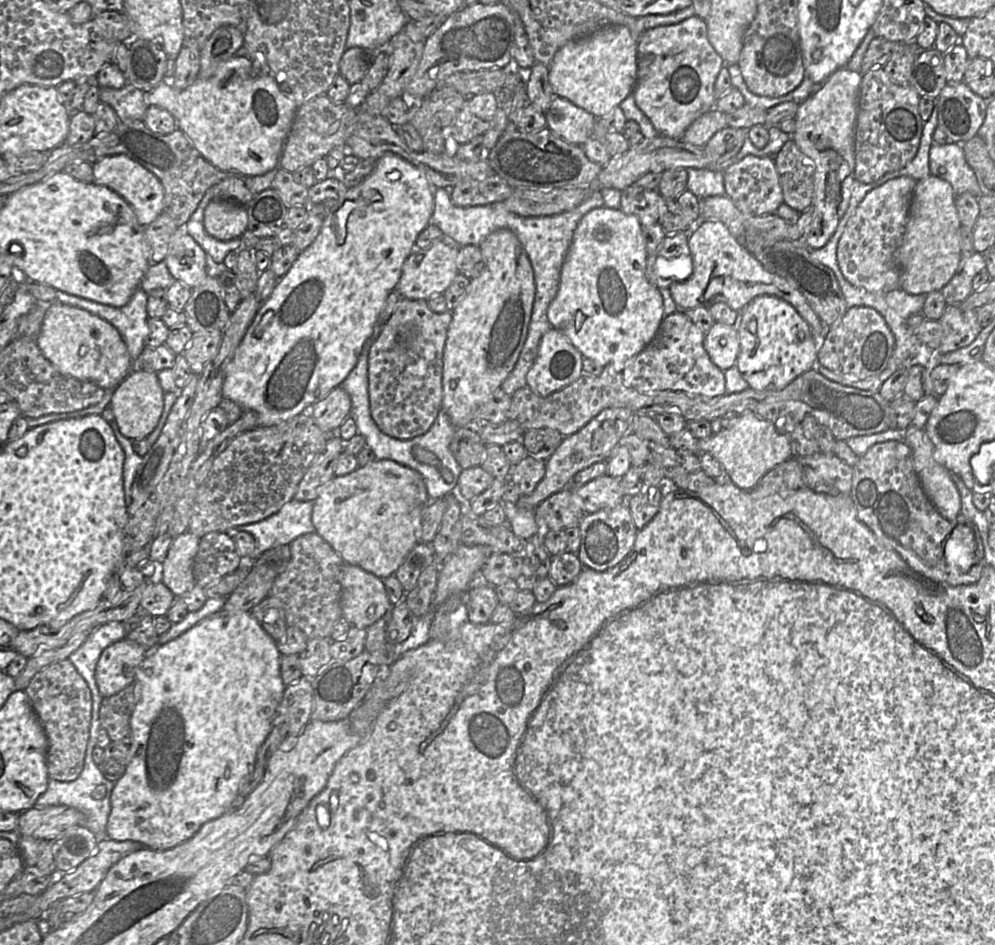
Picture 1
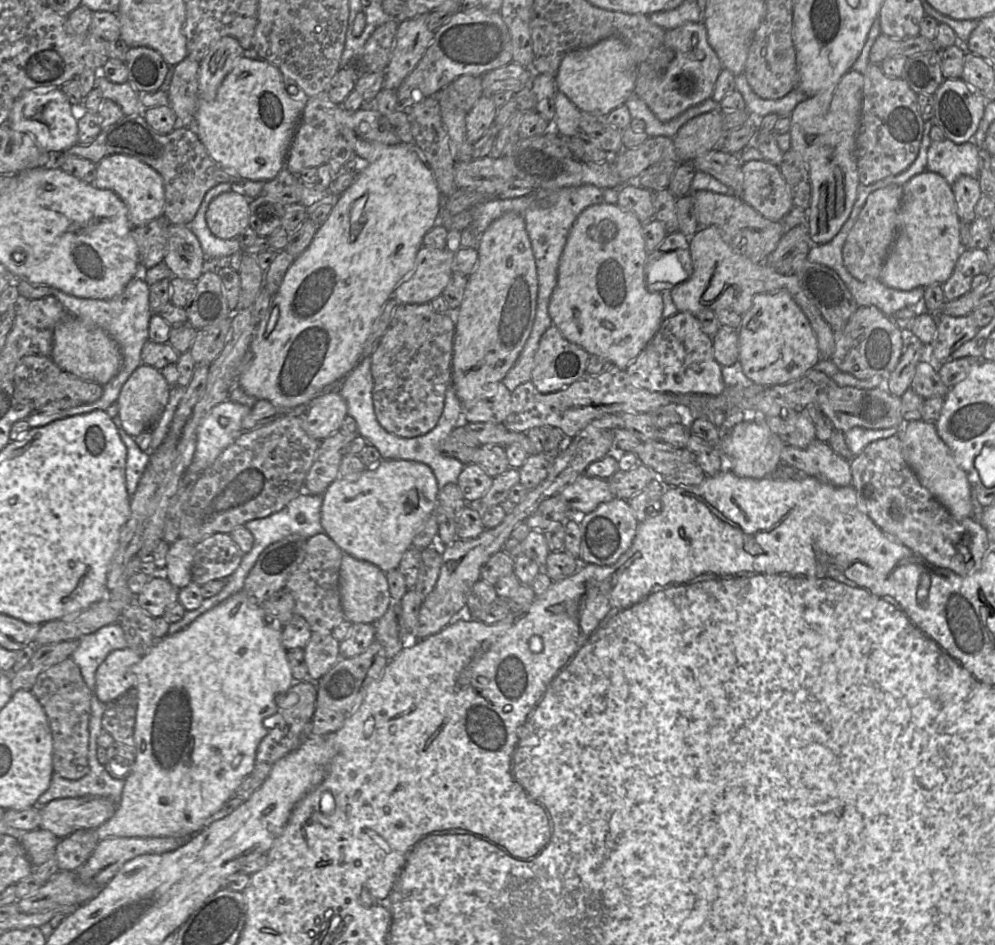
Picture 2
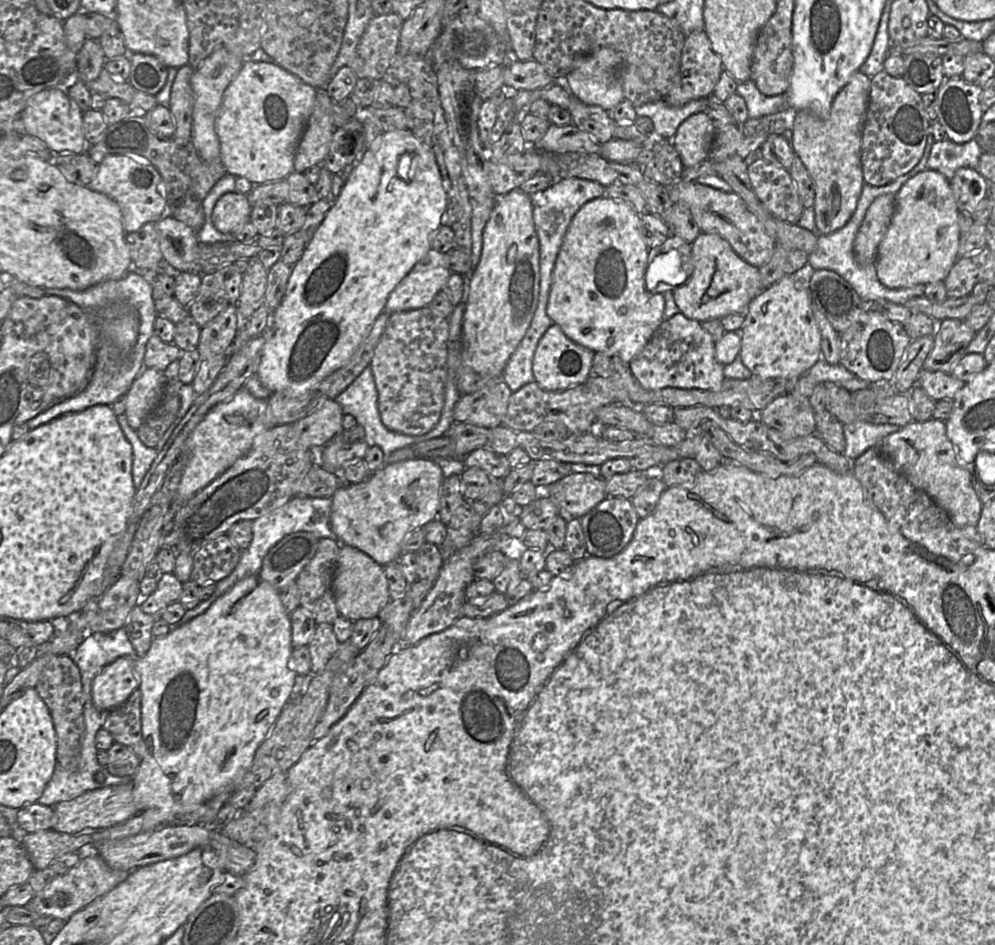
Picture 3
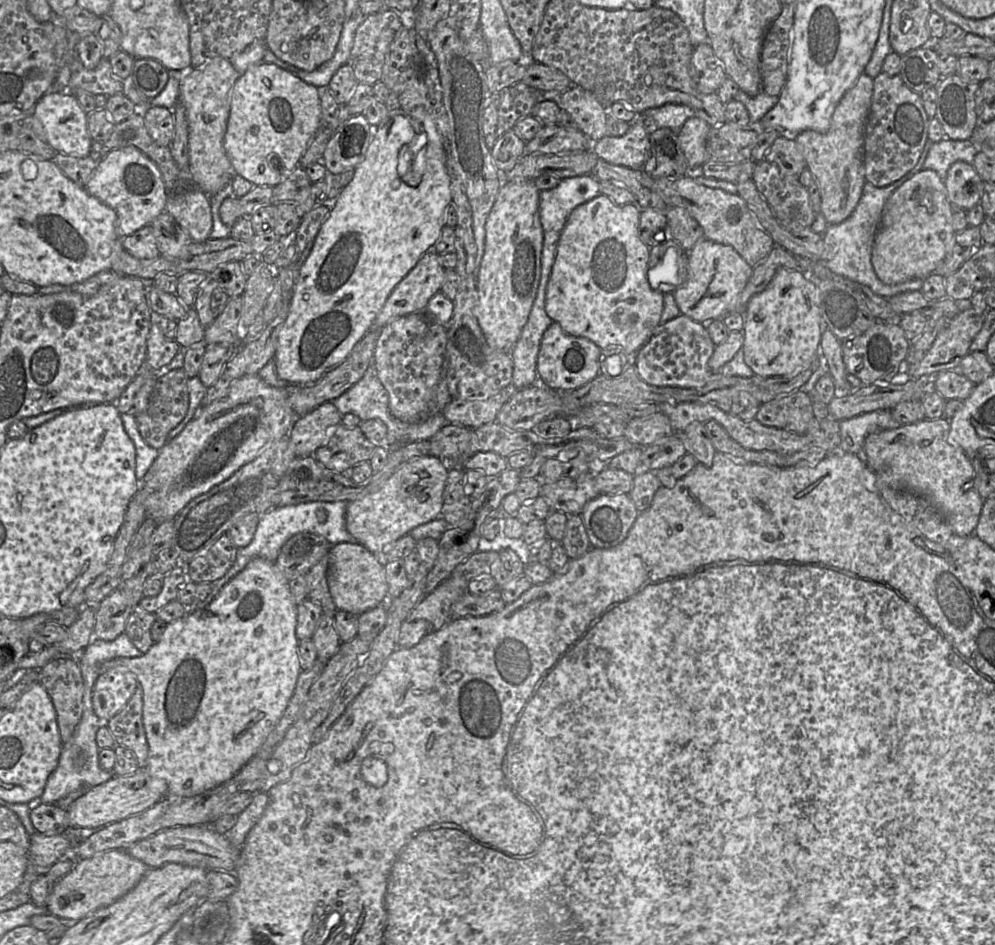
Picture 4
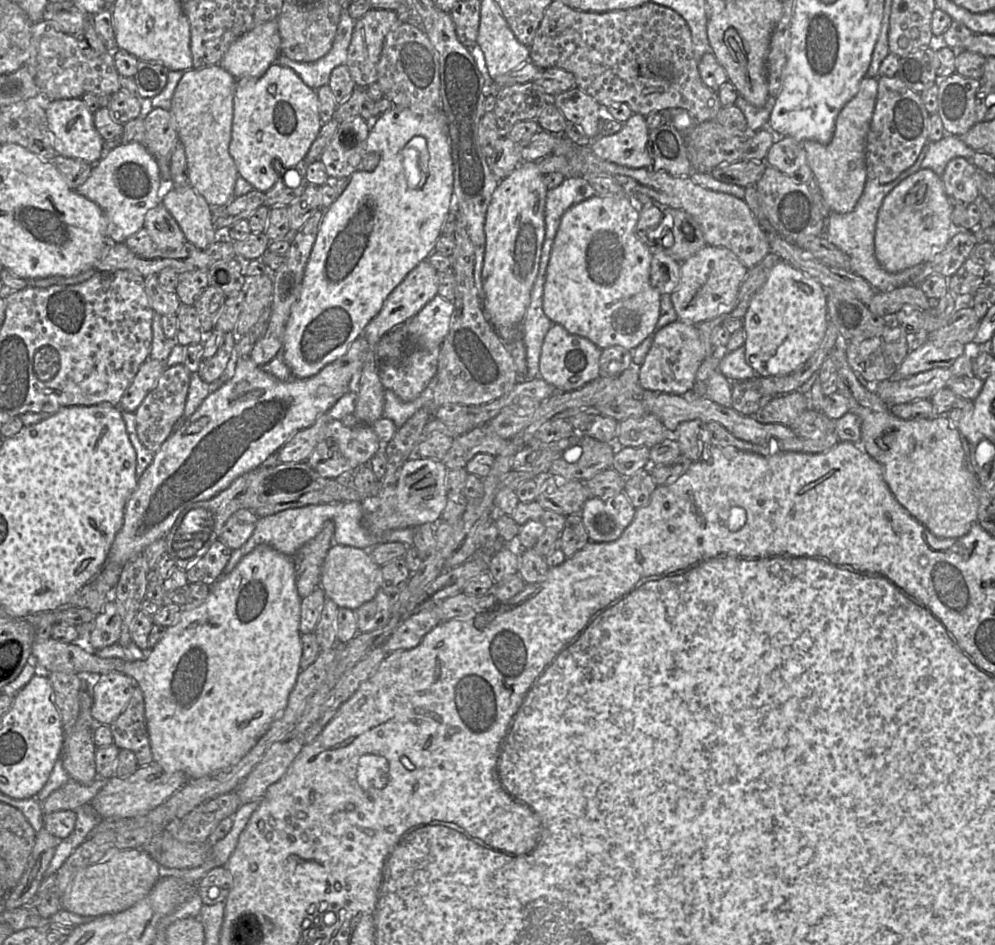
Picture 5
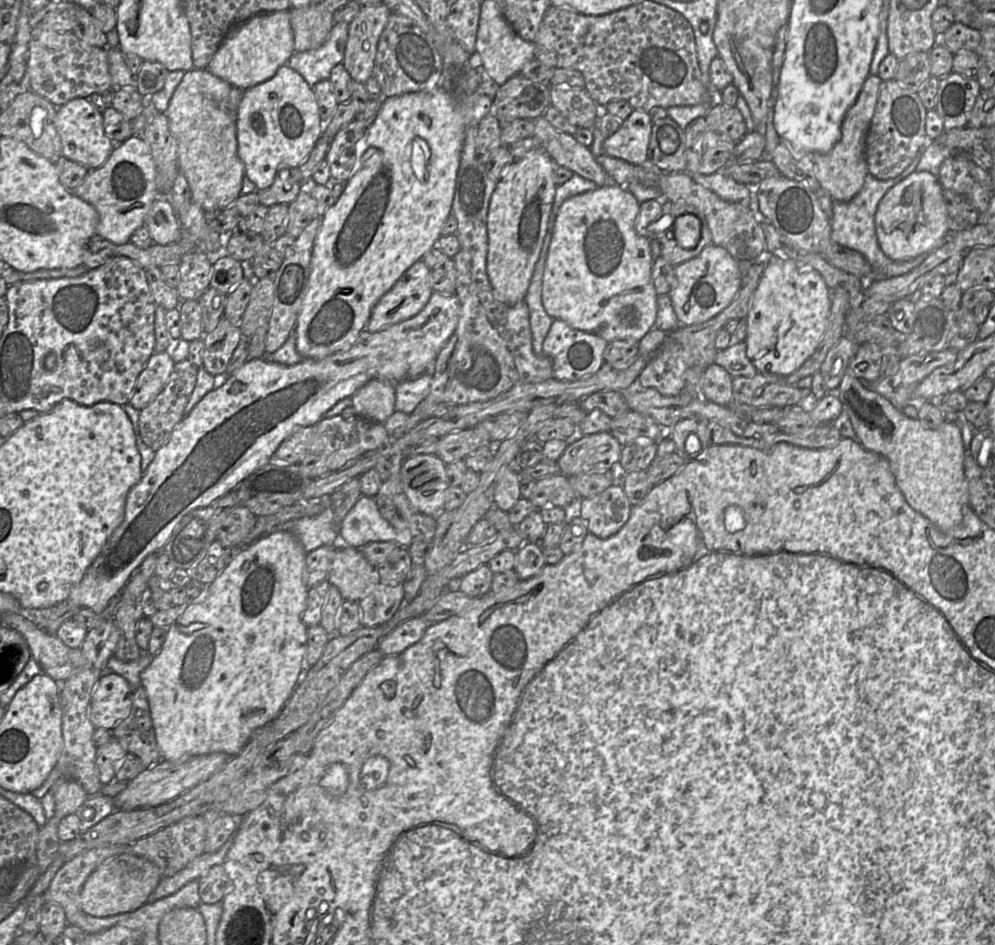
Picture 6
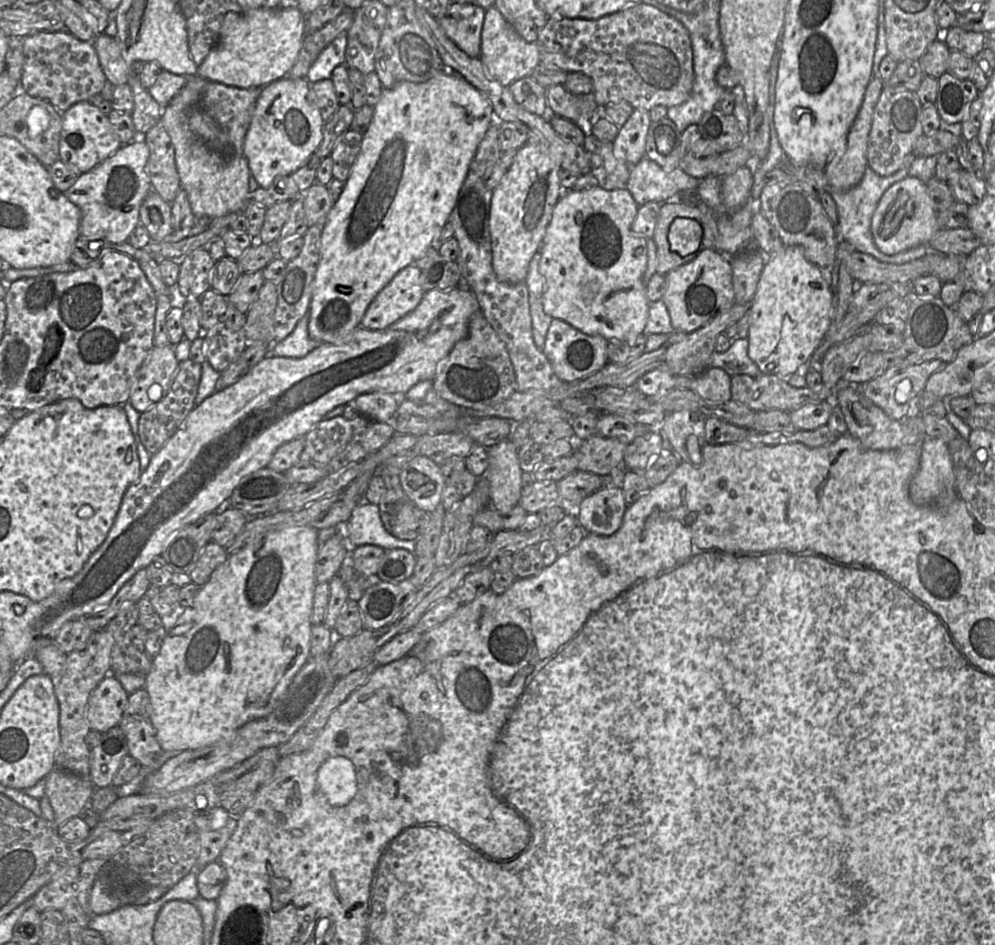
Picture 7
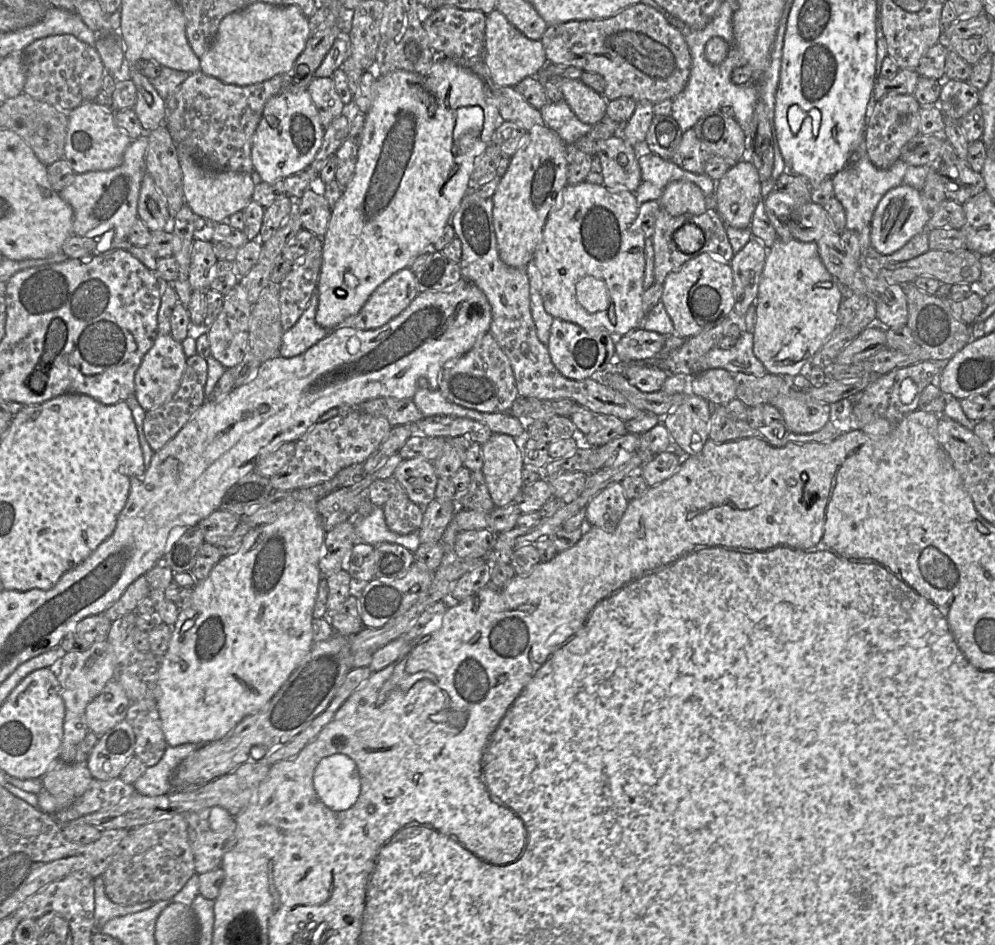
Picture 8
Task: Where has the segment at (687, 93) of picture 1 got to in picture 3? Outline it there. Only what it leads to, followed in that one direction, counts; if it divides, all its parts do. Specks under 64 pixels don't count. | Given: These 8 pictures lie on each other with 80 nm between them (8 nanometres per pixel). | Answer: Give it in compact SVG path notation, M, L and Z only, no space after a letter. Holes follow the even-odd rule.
M705 30L692 32L685 38L682 49L680 82L667 94L664 101L671 106L681 107L690 101L711 96L723 70L722 61L714 52Z

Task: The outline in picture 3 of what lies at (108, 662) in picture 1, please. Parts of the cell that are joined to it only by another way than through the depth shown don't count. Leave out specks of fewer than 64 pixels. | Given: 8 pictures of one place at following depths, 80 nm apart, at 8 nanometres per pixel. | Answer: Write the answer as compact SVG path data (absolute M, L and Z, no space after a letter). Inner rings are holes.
M119 657L96 675L92 684L92 702L96 709L109 712L119 707L139 687L140 678L133 670L134 660L133 657Z

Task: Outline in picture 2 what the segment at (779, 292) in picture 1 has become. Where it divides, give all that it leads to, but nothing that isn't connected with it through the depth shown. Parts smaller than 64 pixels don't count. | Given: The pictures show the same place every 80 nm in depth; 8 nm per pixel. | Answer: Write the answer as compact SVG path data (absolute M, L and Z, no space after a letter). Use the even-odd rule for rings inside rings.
M716 226L699 227L689 238L692 258L691 277L676 285L671 296L678 311L696 316L704 311L728 309L743 316L752 306L753 298L760 293L787 290L807 316L817 338L821 359L831 359L835 350L834 331L822 317L818 308L806 296L796 275L782 275L765 263L755 263L734 251Z

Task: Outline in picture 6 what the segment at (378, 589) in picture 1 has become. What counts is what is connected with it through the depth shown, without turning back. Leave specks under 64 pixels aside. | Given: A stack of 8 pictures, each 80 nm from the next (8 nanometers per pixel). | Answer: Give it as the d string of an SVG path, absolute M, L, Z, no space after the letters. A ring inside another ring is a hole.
M335 547L327 580L340 591L344 600L358 602L380 582L378 568L372 566L357 548Z

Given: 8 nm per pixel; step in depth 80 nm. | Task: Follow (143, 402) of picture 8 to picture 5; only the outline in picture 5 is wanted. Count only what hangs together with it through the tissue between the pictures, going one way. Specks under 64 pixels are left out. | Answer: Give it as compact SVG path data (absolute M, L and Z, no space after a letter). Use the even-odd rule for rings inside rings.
M148 358L141 365L132 383L123 394L119 403L121 411L135 413L148 393L154 388L166 367L165 362Z

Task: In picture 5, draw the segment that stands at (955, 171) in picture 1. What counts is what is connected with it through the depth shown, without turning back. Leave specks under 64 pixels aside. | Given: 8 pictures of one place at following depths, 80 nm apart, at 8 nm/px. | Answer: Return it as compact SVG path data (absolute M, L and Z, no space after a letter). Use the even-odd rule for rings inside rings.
M945 135L939 141L930 142L929 150L920 168L931 169L936 175L941 177L951 159L964 157L971 160L975 152L959 136Z

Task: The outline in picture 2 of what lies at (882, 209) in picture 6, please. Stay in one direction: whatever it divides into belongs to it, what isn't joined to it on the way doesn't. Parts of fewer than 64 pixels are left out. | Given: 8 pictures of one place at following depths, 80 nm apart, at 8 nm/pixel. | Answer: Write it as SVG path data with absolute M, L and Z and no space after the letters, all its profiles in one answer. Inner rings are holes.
M928 170L912 177L903 185L895 237L878 279L885 286L901 291L943 285L964 249L959 224L952 187L944 177Z

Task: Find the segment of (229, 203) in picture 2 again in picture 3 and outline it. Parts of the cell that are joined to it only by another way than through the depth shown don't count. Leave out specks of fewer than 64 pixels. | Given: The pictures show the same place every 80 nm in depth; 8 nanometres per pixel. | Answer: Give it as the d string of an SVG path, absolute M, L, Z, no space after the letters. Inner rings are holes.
M236 192L224 194L215 204L212 223L223 234L237 234L250 221L251 209L247 195Z

